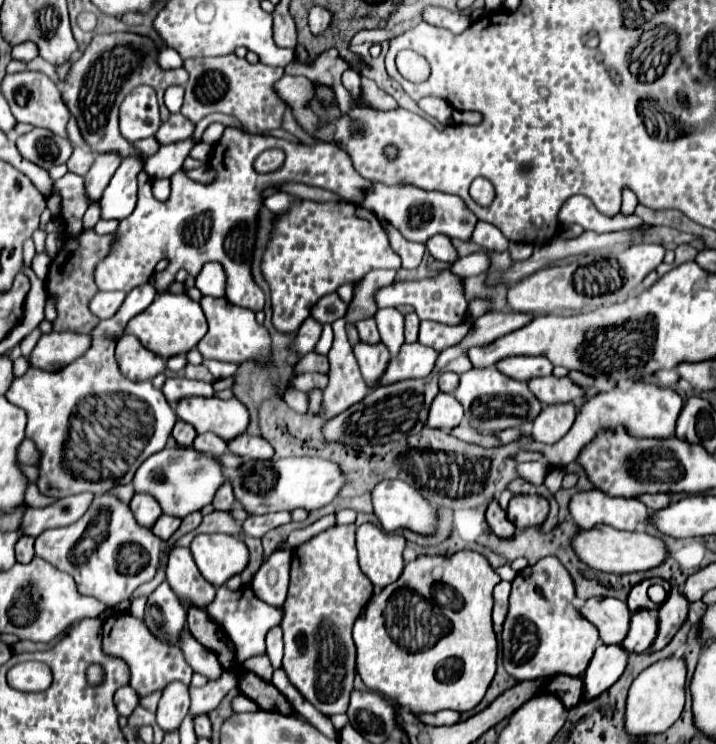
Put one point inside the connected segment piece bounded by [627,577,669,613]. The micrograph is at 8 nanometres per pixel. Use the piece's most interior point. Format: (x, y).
(638, 599)

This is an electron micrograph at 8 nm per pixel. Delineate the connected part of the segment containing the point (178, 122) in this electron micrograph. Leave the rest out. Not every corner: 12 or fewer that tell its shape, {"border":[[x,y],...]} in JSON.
{"border":[[181,113],[171,115],[157,131],[161,145],[183,141],[195,131]]}

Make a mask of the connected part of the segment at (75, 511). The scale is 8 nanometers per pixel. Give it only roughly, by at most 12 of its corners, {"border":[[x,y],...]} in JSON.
{"border":[[71,495],[49,507],[29,507],[21,531],[45,529],[77,521],[91,503]]}

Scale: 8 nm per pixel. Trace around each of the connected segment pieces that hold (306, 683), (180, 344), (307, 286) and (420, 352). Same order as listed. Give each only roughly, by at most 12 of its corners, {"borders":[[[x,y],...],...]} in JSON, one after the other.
{"borders":[[[355,525],[293,551],[283,669],[347,713],[351,629],[373,585]],[[161,293],[127,323],[147,349],[169,359],[207,333],[187,293]],[[299,201],[263,275],[289,333],[339,285],[399,269],[377,215]],[[403,343],[377,385],[427,377],[437,351]]]}

